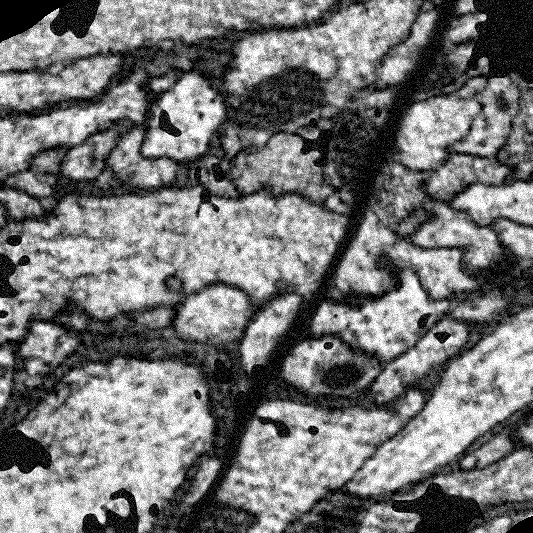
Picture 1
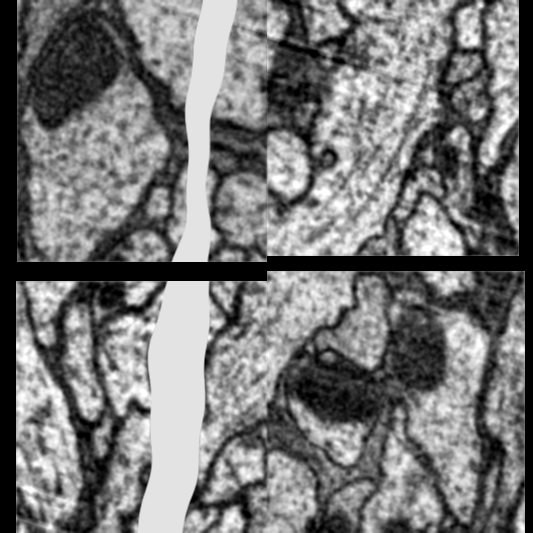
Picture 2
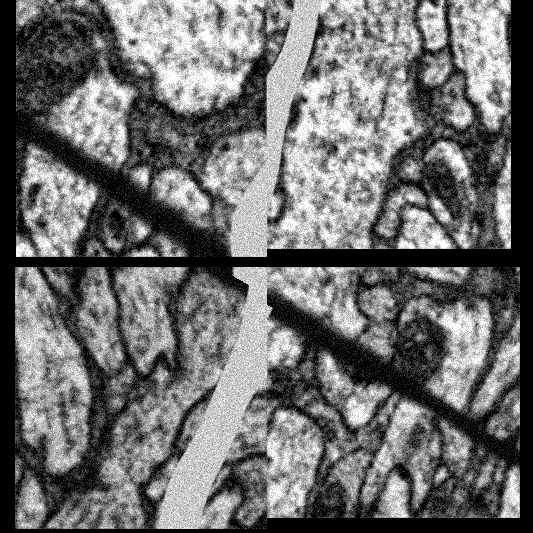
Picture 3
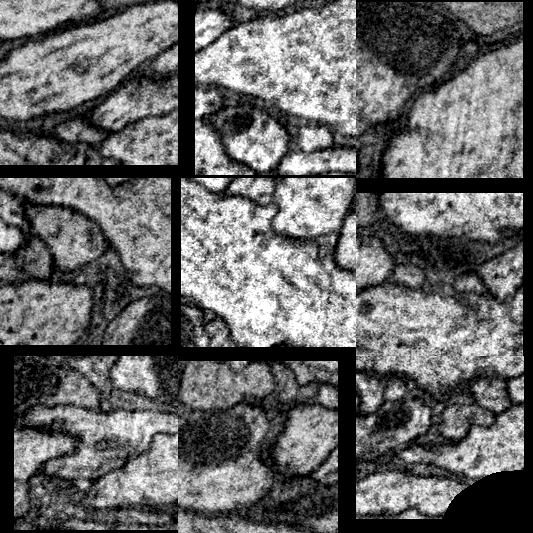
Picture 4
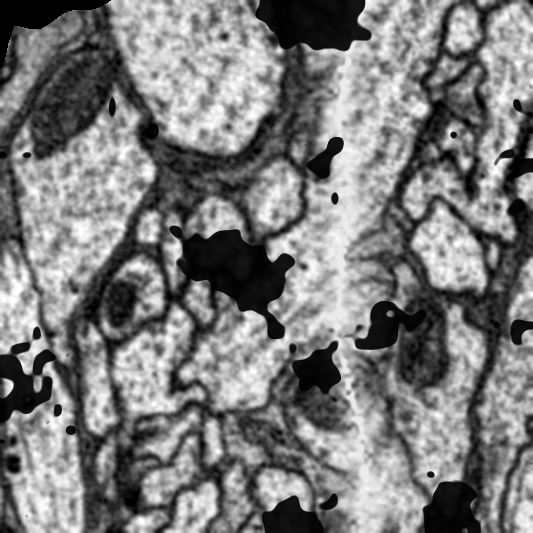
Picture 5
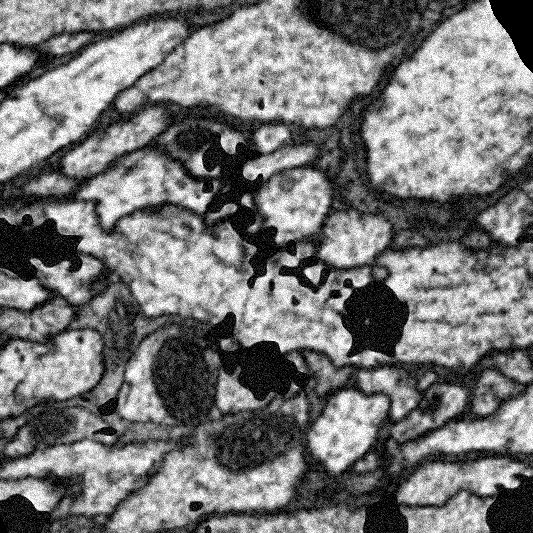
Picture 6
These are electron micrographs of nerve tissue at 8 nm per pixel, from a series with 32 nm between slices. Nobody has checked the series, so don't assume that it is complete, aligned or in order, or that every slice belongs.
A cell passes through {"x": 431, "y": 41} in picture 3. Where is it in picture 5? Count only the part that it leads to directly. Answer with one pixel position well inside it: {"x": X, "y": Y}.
{"x": 464, "y": 28}

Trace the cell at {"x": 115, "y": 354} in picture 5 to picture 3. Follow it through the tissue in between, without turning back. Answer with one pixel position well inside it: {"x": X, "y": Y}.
{"x": 147, "y": 330}

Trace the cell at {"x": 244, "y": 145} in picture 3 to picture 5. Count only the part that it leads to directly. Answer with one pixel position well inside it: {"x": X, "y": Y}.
{"x": 273, "y": 200}

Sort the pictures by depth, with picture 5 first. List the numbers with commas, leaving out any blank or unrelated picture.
5, 1, 6, 2, 4, 3

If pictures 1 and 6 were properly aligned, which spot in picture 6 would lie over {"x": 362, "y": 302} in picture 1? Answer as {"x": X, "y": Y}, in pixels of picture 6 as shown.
{"x": 162, "y": 210}

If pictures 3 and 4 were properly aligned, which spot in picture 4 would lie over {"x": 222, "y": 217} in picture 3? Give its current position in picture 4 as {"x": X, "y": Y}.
{"x": 327, "y": 241}

